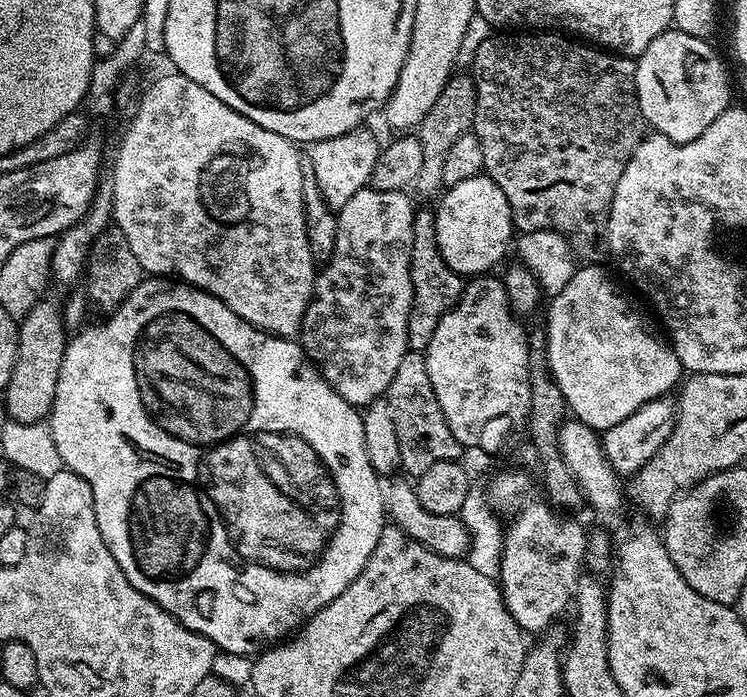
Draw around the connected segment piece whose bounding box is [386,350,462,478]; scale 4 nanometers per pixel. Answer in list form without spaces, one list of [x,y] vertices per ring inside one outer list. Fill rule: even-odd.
[[[408,351],[398,366],[398,374],[394,374],[394,382],[390,382],[386,399],[390,402],[390,411],[394,414],[394,427],[398,434],[398,454],[400,467],[409,477],[415,478],[426,474],[434,462],[461,459],[462,445],[454,438],[450,426],[446,426],[446,414],[442,414],[442,406],[438,406],[438,398],[434,394],[434,386],[430,386],[430,374],[426,374],[426,362],[423,352]]]

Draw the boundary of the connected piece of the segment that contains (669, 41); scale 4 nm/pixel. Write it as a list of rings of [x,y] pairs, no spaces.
[[[669,30],[658,34],[636,60],[636,93],[645,121],[659,135],[674,142],[690,142],[730,107],[728,72],[713,45],[685,32]]]

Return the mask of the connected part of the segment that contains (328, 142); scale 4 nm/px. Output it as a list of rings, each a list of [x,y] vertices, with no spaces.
[[[361,126],[346,134],[338,134],[338,138],[320,140],[307,149],[306,160],[310,165],[310,175],[316,180],[322,198],[332,209],[346,206],[346,202],[350,202],[358,190],[369,187],[374,162],[378,162],[381,147],[381,141],[376,141],[375,134],[368,126]]]

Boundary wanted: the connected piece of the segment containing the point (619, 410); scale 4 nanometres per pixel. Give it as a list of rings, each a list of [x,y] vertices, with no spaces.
[[[577,267],[550,303],[548,369],[565,396],[567,411],[597,433],[618,426],[622,418],[630,418],[646,402],[669,395],[681,383],[680,360],[671,343],[652,333],[643,314],[620,293],[606,269]]]

